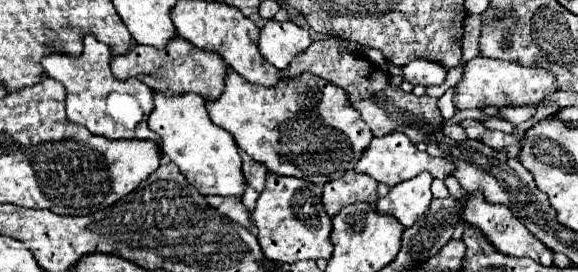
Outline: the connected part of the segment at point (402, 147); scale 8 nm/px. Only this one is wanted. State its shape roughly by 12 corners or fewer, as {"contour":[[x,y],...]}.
{"contour":[[403,133],[373,137],[355,165],[397,185],[421,171],[443,179],[455,165],[419,151]]}

